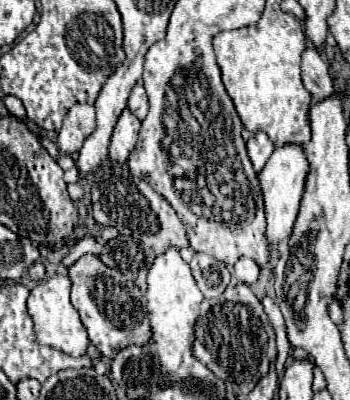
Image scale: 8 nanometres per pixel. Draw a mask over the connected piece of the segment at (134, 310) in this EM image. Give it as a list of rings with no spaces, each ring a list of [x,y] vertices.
[[[84,254],[74,264],[70,264],[68,278],[72,282],[70,302],[80,314],[90,342],[102,356],[112,358],[120,348],[126,348],[130,344],[140,346],[150,340],[148,316],[142,312],[146,298],[132,280],[124,278],[124,274],[120,274],[116,268],[104,266],[104,262],[96,254]]]

